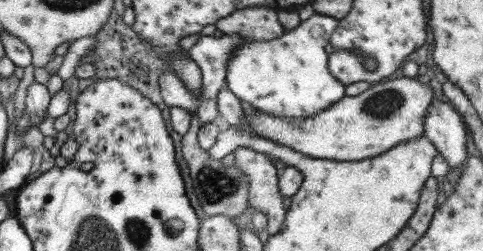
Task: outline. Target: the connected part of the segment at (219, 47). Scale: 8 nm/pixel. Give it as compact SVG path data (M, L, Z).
M237 34L231 37L200 36L187 51L187 55L197 65L202 84L202 100L194 111L199 125L211 123L217 117L216 95L225 86L225 66L231 60L231 54L247 41Z

